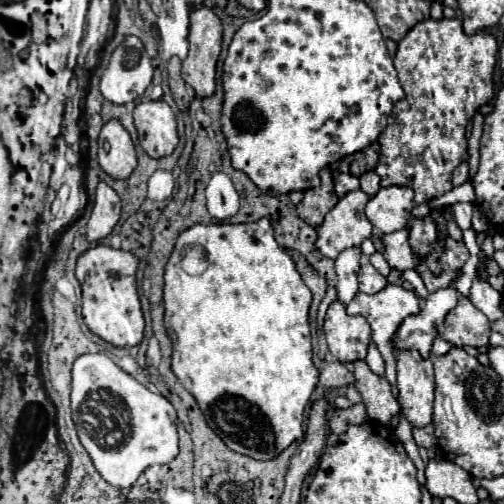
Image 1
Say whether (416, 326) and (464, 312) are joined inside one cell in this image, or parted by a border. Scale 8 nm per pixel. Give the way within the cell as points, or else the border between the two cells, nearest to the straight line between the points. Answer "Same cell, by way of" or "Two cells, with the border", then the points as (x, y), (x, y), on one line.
Two cells, with the border (438, 337), (437, 329), (441, 326), (441, 323), (444, 323), (448, 312), (457, 306), (459, 295)

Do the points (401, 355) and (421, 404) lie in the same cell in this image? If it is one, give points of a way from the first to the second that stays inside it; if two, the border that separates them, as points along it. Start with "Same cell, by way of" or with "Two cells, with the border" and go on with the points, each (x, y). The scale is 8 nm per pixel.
Same cell, by way of (424, 387)

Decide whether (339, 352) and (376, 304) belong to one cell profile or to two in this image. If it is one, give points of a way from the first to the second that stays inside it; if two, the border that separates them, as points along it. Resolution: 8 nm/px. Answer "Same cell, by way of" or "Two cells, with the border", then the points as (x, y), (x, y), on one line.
Two cells, with the border (346, 304), (347, 313), (350, 316), (361, 316), (362, 318), (366, 319), (366, 322), (368, 322), (370, 328), (372, 328), (373, 343)

